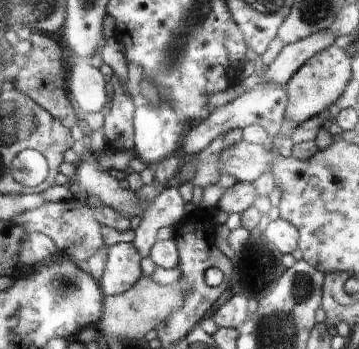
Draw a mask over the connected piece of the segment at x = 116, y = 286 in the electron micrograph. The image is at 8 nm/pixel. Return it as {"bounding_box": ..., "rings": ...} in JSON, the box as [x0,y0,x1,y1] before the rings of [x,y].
{"bounding_box":[100,242,144,296],"rings":[[[124,242],[107,248],[107,266],[100,280],[106,296],[123,294],[140,283],[144,277],[142,259],[134,242]]]}

